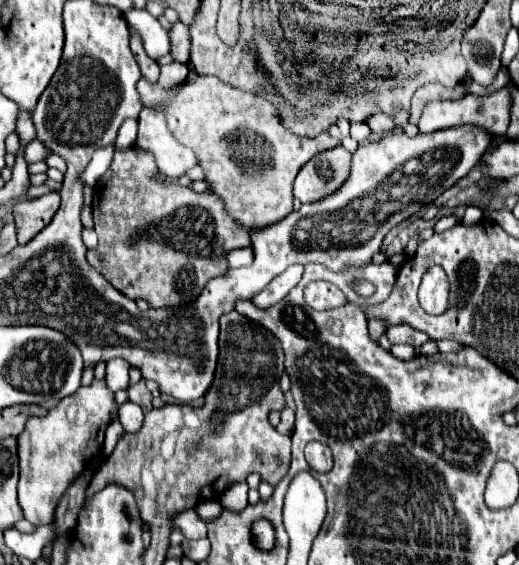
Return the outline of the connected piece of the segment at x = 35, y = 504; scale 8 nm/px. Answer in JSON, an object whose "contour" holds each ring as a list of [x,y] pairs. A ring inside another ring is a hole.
{"contour":[[[93,381],[89,387],[81,387],[73,395],[59,401],[45,417],[29,417],[23,431],[17,435],[17,455],[19,455],[19,505],[23,507],[25,519],[33,525],[47,525],[55,519],[55,509],[61,497],[67,493],[71,483],[85,471],[95,455],[101,453],[105,427],[117,417],[117,405],[113,393],[105,387],[105,381]]]}

